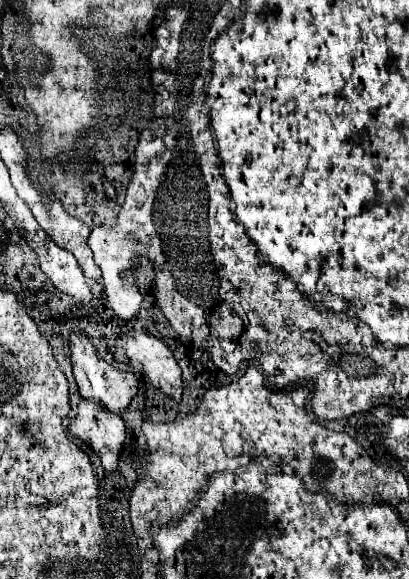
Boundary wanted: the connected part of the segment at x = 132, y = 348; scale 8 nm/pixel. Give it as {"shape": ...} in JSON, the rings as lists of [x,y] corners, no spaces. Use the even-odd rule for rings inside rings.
{"shape":[[[129,332],[125,334],[123,338],[117,340],[117,350],[113,356],[115,356],[115,362],[119,364],[125,364],[125,366],[131,366],[133,370],[139,370],[143,378],[147,378],[155,388],[159,388],[165,396],[173,398],[175,402],[181,402],[181,392],[183,392],[183,380],[181,380],[181,368],[179,364],[175,362],[171,350],[155,336],[149,336],[149,334],[141,334],[141,332]]]}

